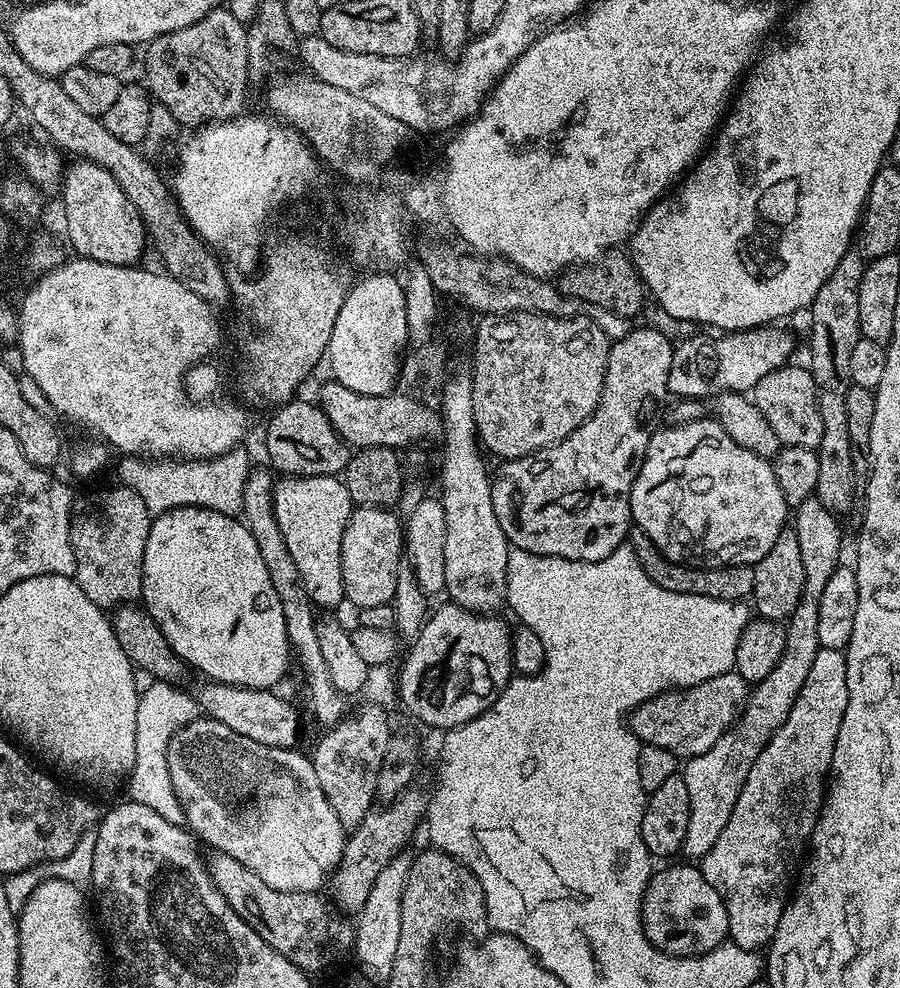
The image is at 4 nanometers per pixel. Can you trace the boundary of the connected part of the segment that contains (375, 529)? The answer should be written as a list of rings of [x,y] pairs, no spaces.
[[[353,507],[342,534],[342,582],[344,599],[356,610],[393,603],[398,570],[406,556],[406,528],[401,517],[387,508]]]

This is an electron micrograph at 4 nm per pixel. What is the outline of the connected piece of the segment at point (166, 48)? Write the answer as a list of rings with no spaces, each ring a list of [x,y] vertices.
[[[217,6],[204,15],[198,22],[182,30],[168,32],[147,45],[148,53],[144,56],[144,72],[148,75],[146,87],[154,97],[155,103],[161,104],[174,116],[180,126],[202,126],[207,122],[230,120],[241,115],[244,95],[248,92],[248,30],[246,25],[238,22],[227,7]]]

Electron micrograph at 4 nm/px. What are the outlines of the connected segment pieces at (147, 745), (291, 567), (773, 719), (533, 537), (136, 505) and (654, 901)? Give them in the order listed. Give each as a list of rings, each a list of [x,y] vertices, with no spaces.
[[[163,682],[149,683],[148,689],[140,692],[138,702],[138,730],[136,731],[136,757],[130,777],[132,784],[131,799],[142,806],[150,806],[154,814],[162,814],[166,822],[178,825],[185,823],[184,811],[180,799],[176,797],[174,786],[170,782],[168,769],[168,747],[174,734],[181,726],[197,719],[196,701],[183,692],[183,687]]]
[[[263,438],[256,440],[249,439],[246,444],[248,459],[252,465],[248,470],[246,478],[246,486],[244,487],[244,507],[242,509],[243,519],[248,525],[250,534],[254,534],[254,542],[258,542],[258,554],[262,554],[262,562],[266,565],[266,571],[270,573],[270,582],[274,586],[274,590],[278,593],[278,602],[282,602],[282,618],[286,618],[286,634],[288,635],[288,647],[291,655],[300,663],[300,672],[304,675],[304,684],[308,687],[308,704],[312,707],[312,712],[316,715],[316,720],[323,726],[333,726],[339,724],[345,719],[349,701],[343,692],[338,690],[338,686],[334,686],[333,679],[330,678],[330,670],[324,661],[322,650],[318,643],[318,630],[316,629],[316,621],[318,619],[317,609],[312,603],[310,594],[306,594],[306,586],[302,586],[302,574],[298,574],[298,565],[294,563],[294,557],[290,554],[290,549],[286,547],[286,538],[282,538],[282,530],[278,530],[278,522],[274,514],[274,506],[272,505],[272,489],[274,487],[274,472],[270,465],[270,454],[268,447]]]
[[[815,498],[802,502],[802,506],[795,509],[794,520],[796,516],[796,525],[794,531],[798,538],[798,550],[802,550],[802,566],[804,567],[804,593],[794,610],[794,614],[788,617],[786,621],[786,650],[782,658],[778,658],[778,666],[770,670],[762,682],[758,682],[748,693],[748,703],[741,713],[736,723],[728,729],[728,732],[718,738],[706,754],[698,754],[683,765],[682,775],[686,782],[686,791],[690,793],[690,826],[686,826],[686,838],[682,849],[683,855],[689,861],[699,861],[718,842],[718,834],[726,827],[726,822],[730,822],[730,814],[734,814],[734,802],[738,802],[738,794],[742,794],[742,786],[746,786],[746,778],[750,778],[750,766],[762,754],[762,750],[770,742],[770,738],[786,722],[802,686],[806,682],[806,674],[810,674],[810,665],[814,663],[814,654],[818,654],[820,649],[820,639],[818,638],[818,602],[822,596],[822,590],[826,588],[826,582],[830,580],[830,574],[841,563],[840,560],[840,528],[836,522],[837,517],[822,502]]]
[[[633,327],[621,340],[611,341],[606,382],[592,417],[582,422],[582,426],[578,426],[578,430],[570,433],[560,444],[552,444],[516,460],[505,460],[497,472],[495,469],[491,477],[494,518],[498,518],[498,526],[502,526],[511,547],[539,556],[598,562],[627,541],[628,532],[634,526],[632,487],[670,396],[668,379],[673,347],[673,341],[668,341],[667,334],[656,328]]]
[[[123,486],[104,488],[72,501],[72,549],[76,559],[75,581],[82,594],[105,610],[141,599],[142,566],[146,538],[153,517],[146,502]]]
[[[683,863],[653,871],[642,902],[644,933],[655,948],[672,956],[701,956],[729,939],[728,915],[718,890],[706,882],[699,867]]]

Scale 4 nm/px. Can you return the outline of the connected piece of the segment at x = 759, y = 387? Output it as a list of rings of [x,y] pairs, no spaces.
[[[789,362],[783,368],[770,370],[766,378],[752,387],[750,399],[758,410],[762,410],[781,445],[817,448],[822,442],[822,414],[818,410],[816,383],[807,367],[799,368],[795,362]]]

